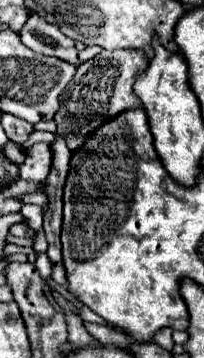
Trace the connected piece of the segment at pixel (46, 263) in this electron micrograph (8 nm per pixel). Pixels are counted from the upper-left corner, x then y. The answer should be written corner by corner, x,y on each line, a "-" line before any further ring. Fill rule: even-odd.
36,253
35,266
39,271
41,277
46,280
52,274
51,262
46,253

